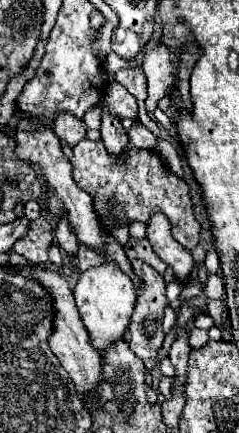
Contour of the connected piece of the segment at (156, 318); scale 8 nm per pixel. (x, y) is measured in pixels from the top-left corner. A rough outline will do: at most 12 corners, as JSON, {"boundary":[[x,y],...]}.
{"boundary":[[141,260],[127,340],[141,360],[163,346],[165,280]]}

